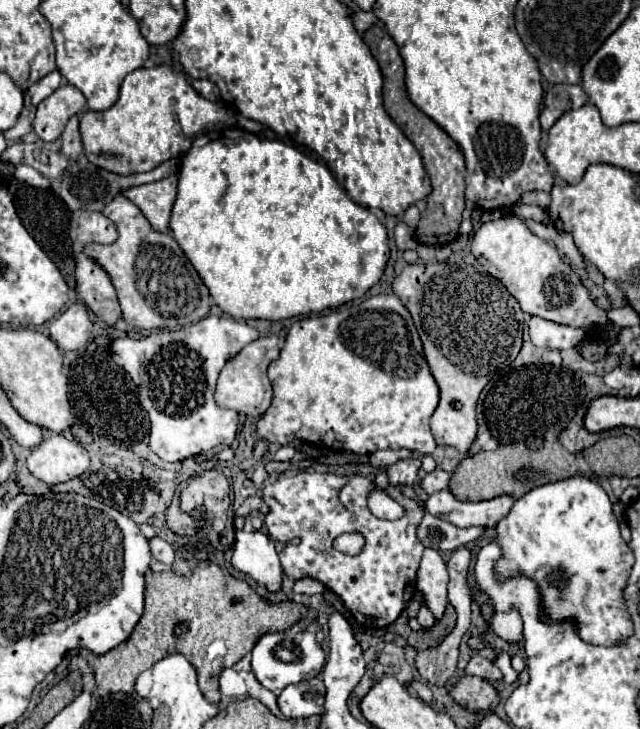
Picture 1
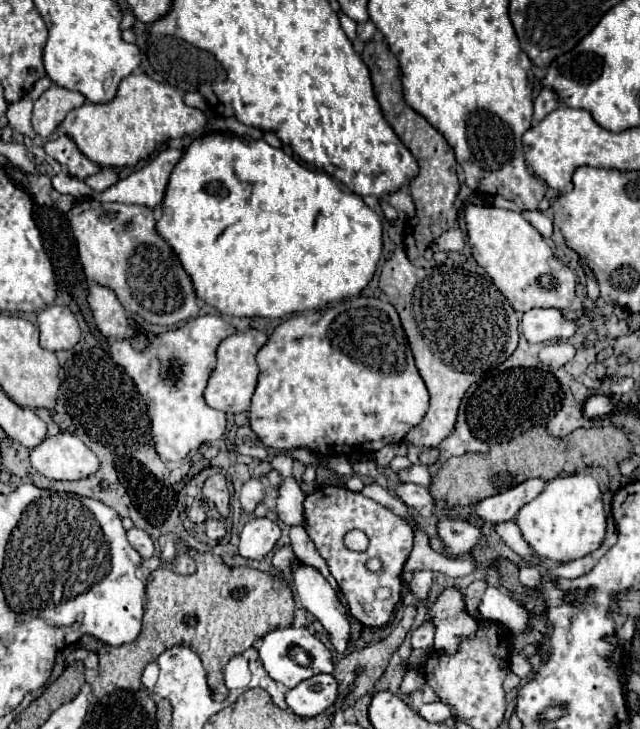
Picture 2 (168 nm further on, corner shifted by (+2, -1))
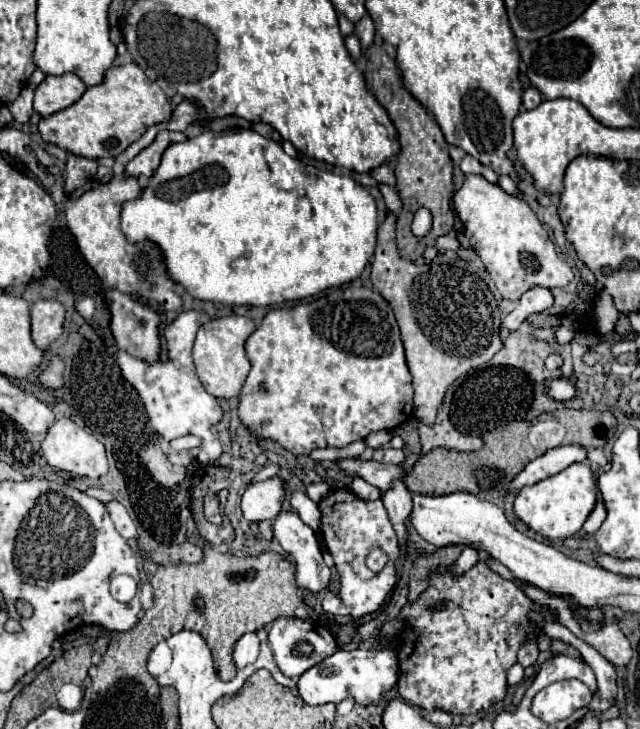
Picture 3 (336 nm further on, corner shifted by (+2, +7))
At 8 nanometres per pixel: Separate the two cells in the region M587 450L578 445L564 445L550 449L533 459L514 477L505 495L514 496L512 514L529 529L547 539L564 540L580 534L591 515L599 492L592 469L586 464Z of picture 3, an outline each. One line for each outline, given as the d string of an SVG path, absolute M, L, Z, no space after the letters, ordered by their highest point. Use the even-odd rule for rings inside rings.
M564 445L550 449L541 457L533 459L514 477L509 489L504 489L505 495L517 495L522 487L539 483L542 479L557 475L573 463L586 462L587 450L578 445Z
M586 462L573 463L557 475L522 487L514 496L512 514L517 515L515 519L521 520L529 529L550 540L579 535L599 496L596 478L597 475Z

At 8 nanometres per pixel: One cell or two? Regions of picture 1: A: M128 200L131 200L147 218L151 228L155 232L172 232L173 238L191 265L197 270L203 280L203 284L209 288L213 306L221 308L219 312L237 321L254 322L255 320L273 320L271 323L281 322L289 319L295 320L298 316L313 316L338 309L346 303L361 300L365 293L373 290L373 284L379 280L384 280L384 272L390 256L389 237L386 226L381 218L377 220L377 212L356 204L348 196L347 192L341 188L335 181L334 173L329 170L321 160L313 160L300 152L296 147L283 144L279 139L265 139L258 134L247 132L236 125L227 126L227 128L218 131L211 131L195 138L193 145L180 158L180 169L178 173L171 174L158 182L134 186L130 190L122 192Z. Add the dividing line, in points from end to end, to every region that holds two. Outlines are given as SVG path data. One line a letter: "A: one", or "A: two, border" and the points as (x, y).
A: two, border (178, 173), (176, 197), (168, 221), (168, 228), (170, 230)

